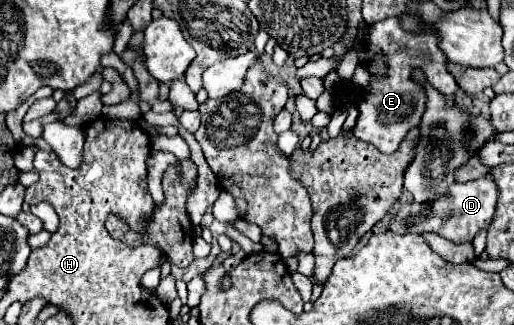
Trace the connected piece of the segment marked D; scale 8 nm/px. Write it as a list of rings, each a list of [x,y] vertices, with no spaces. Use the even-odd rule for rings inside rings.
[[[492,175],[468,181],[468,183],[454,183],[450,185],[450,193],[446,197],[438,197],[438,201],[426,203],[406,203],[398,209],[398,213],[390,219],[388,231],[392,233],[438,233],[440,237],[452,241],[452,243],[468,243],[476,237],[478,231],[488,229],[490,221],[496,213],[496,201],[498,201],[498,187],[494,185]]]

